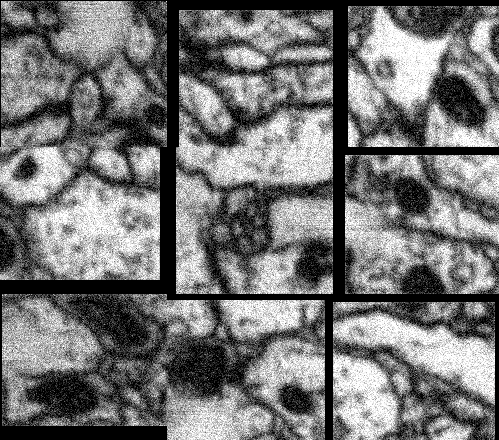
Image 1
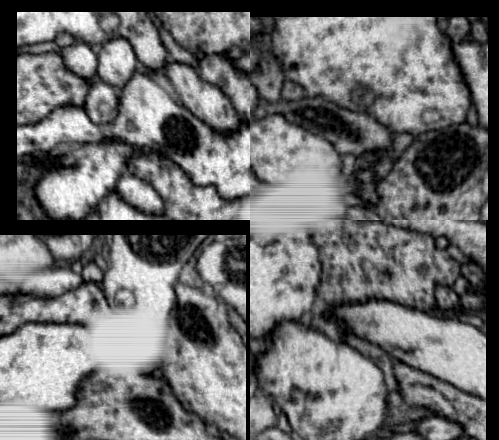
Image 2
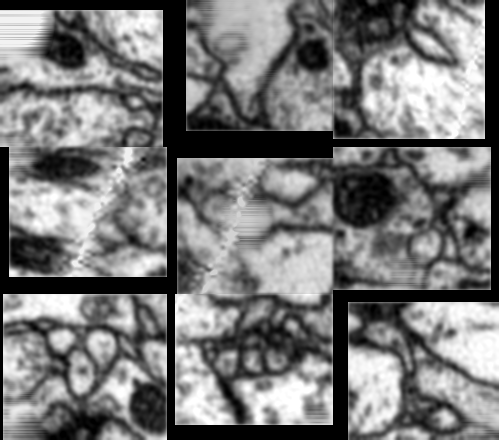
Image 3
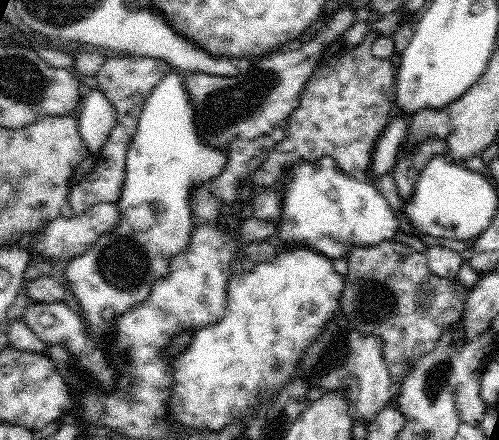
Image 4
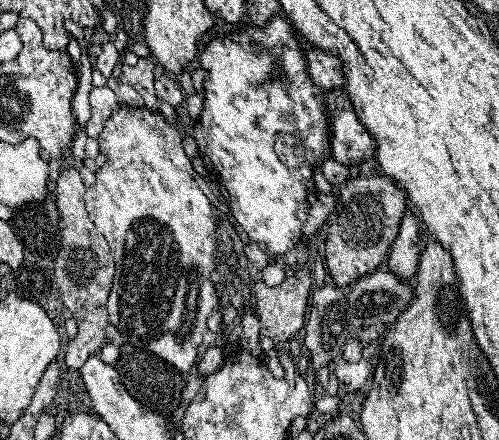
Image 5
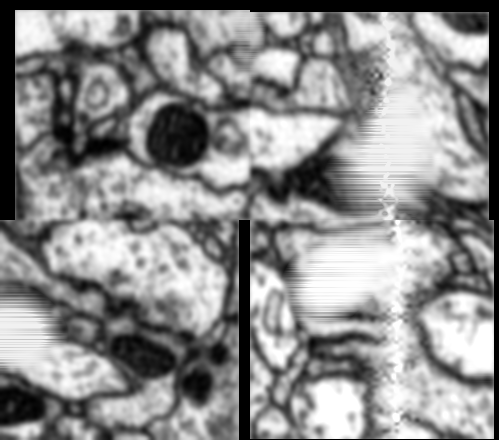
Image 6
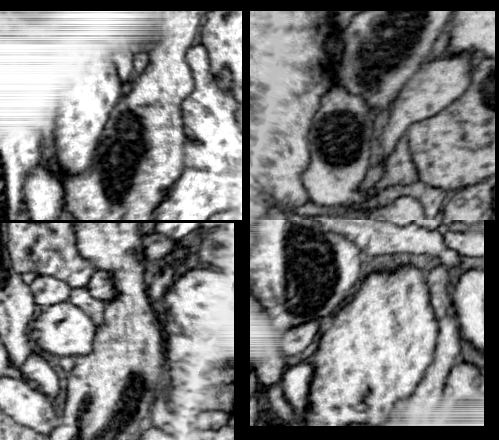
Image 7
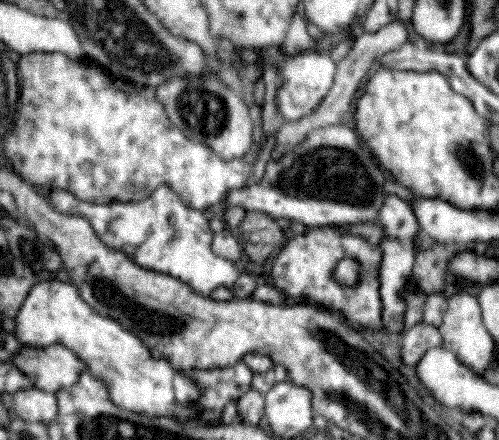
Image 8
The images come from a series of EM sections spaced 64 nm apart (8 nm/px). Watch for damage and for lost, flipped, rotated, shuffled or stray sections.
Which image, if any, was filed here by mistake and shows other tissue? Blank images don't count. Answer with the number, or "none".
5

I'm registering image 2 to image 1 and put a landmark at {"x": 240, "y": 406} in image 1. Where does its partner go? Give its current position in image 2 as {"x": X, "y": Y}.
{"x": 482, "y": 199}

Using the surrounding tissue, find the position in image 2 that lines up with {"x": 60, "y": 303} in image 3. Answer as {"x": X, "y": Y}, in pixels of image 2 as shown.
{"x": 77, "y": 19}

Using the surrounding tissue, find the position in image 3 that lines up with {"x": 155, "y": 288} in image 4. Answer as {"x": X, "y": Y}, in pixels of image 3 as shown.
{"x": 469, "y": 16}

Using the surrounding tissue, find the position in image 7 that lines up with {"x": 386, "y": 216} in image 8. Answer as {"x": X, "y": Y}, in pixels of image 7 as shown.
{"x": 286, "y": 327}

